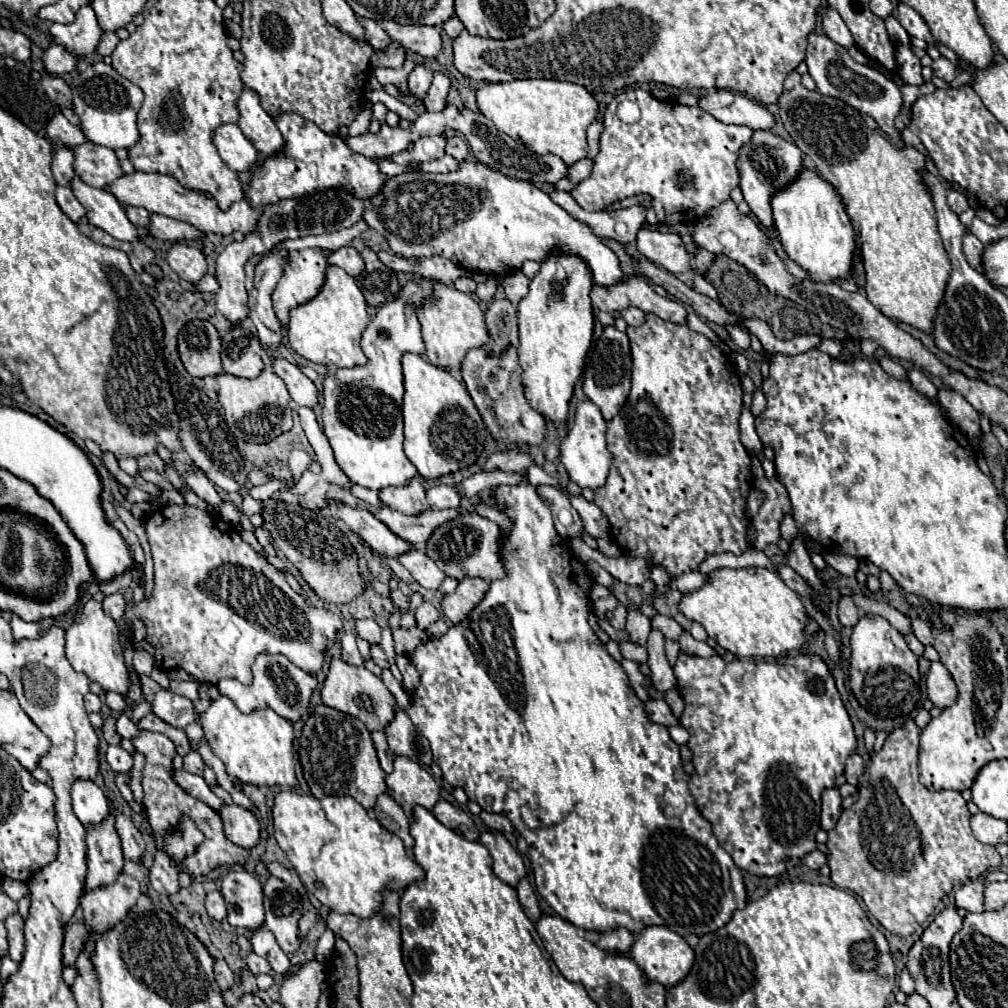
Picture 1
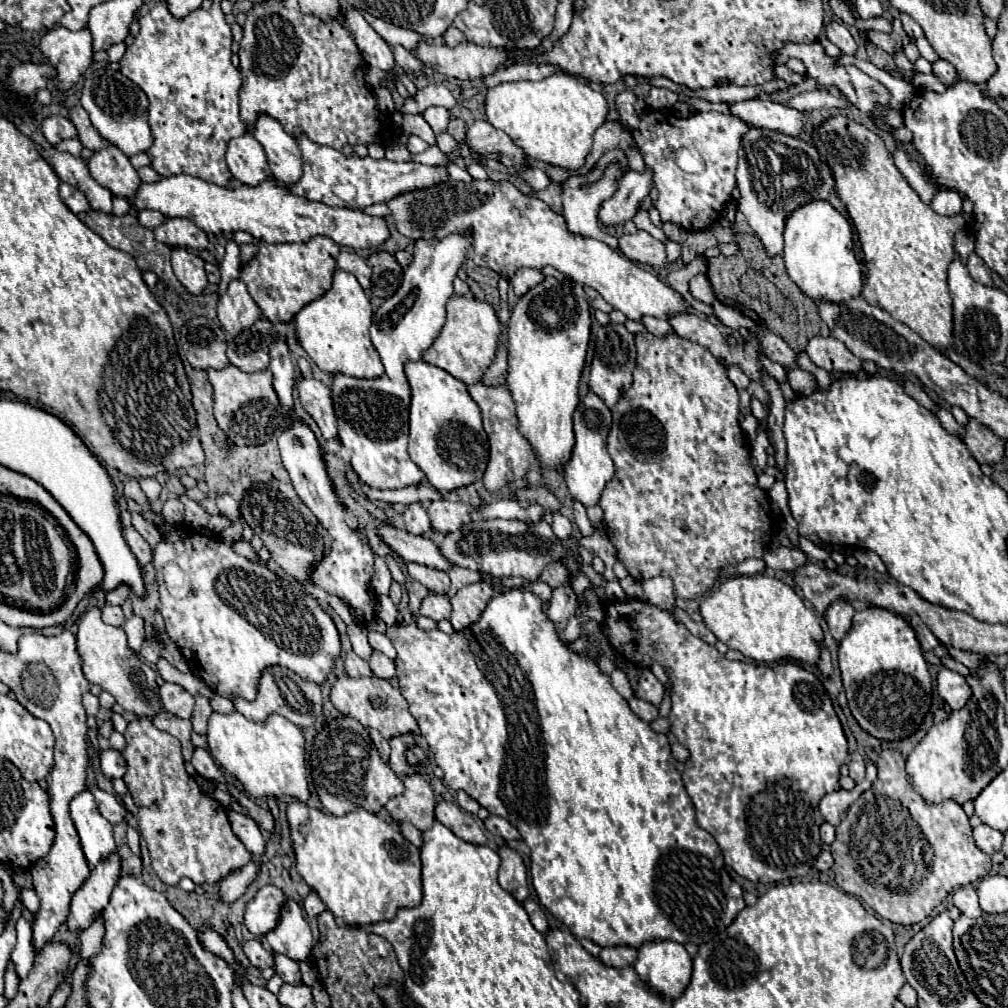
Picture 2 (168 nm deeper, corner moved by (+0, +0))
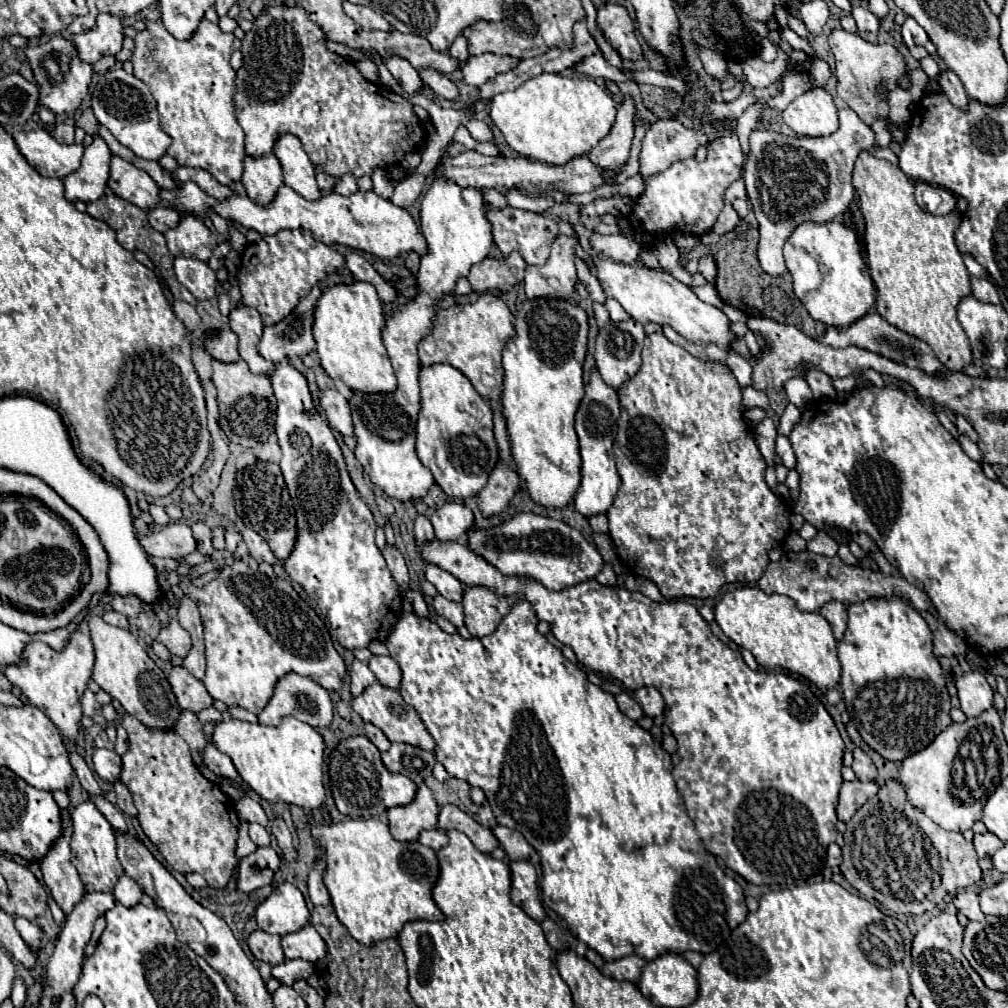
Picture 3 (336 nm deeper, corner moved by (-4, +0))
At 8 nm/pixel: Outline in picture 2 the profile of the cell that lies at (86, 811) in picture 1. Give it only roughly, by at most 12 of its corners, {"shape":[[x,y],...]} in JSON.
{"shape":[[91,792],[69,806],[81,850],[93,870],[117,850],[113,826]]}

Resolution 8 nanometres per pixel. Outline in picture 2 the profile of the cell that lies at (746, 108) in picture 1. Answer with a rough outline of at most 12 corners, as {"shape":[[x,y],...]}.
{"shape":[[771,100],[731,104],[755,128],[799,136],[805,112]]}

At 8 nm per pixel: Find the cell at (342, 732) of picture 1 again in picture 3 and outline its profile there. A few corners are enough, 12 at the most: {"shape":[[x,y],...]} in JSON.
{"shape":[[367,736],[341,740],[329,756],[335,806],[377,818],[415,796],[389,772]]}

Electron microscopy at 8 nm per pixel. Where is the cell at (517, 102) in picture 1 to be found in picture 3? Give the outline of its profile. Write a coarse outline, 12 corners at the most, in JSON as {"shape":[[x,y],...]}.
{"shape":[[535,76],[491,100],[521,156],[565,164],[609,134],[593,80]]}

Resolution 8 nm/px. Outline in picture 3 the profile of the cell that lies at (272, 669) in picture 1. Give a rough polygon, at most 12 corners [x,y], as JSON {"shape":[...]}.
{"shape":[[295,672],[279,678],[257,714],[277,726],[293,716],[313,728],[333,720],[329,692]]}

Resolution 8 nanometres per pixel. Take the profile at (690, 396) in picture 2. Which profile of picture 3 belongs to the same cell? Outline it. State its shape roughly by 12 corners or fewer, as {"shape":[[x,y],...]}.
{"shape":[[721,362],[617,390],[609,534],[667,600],[757,584],[789,512]]}

